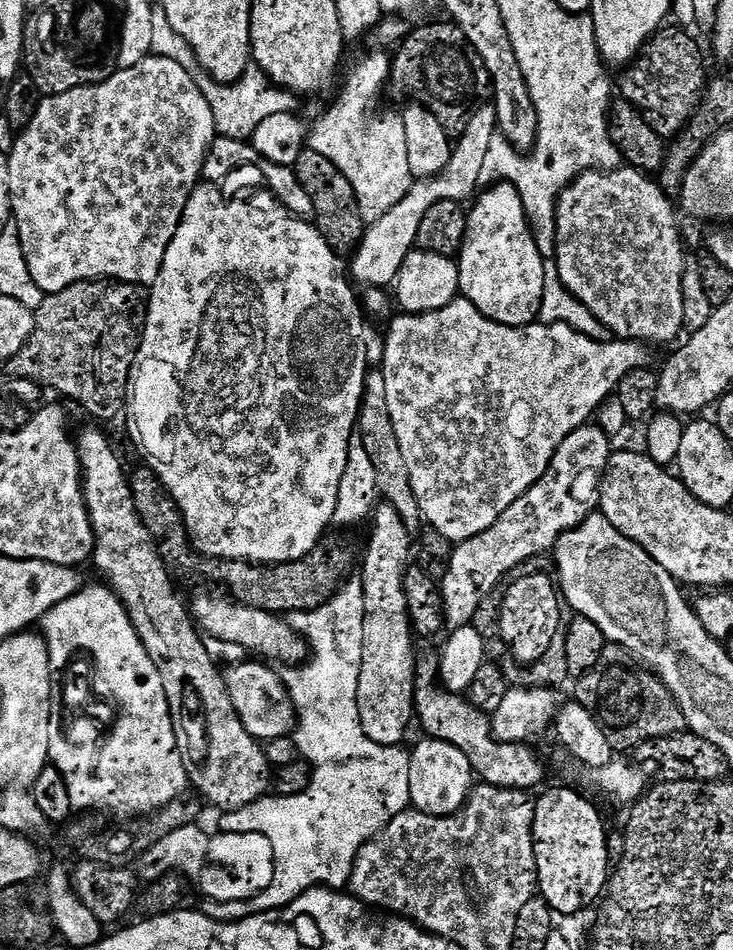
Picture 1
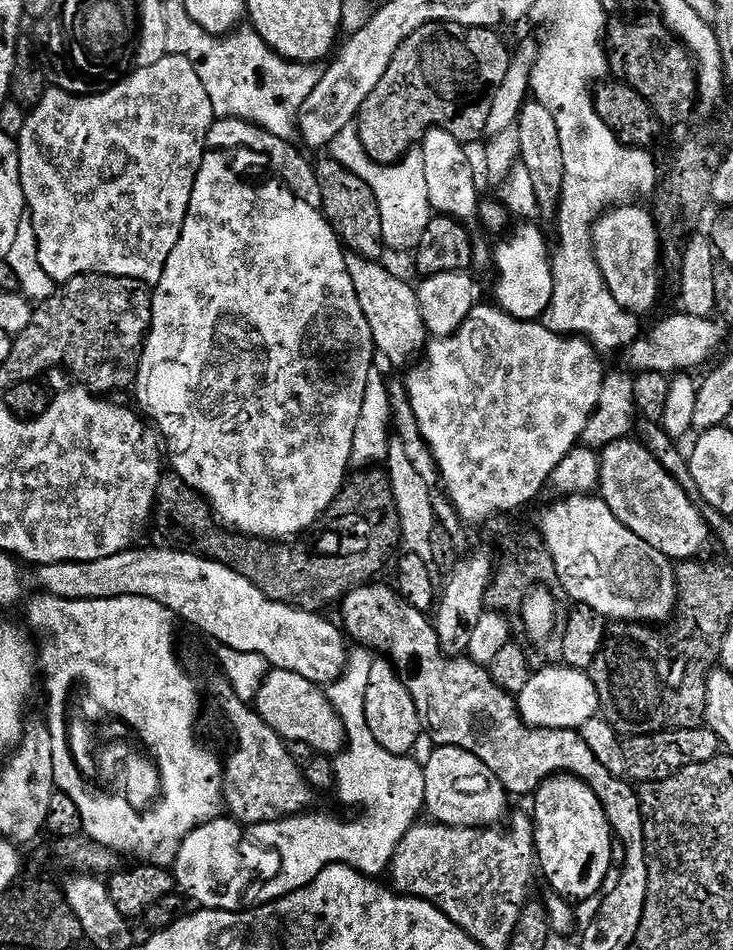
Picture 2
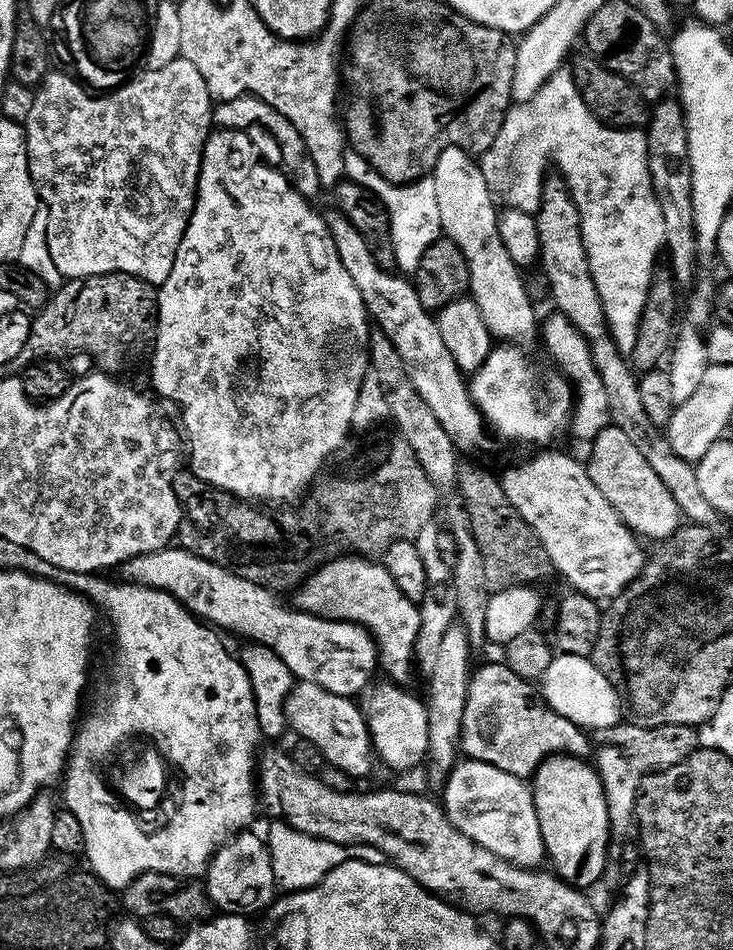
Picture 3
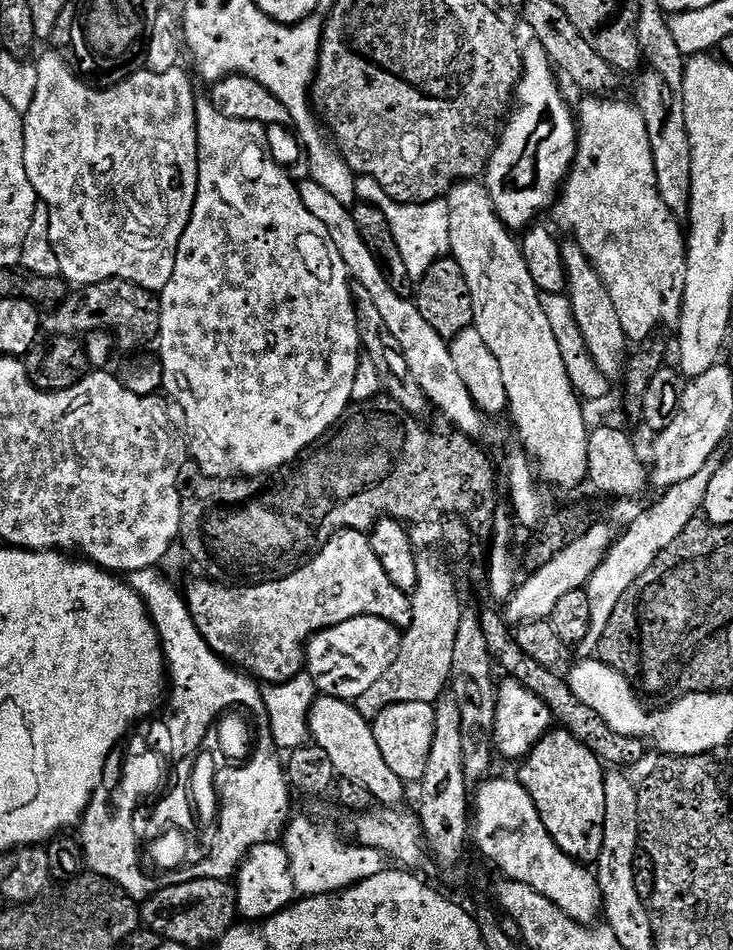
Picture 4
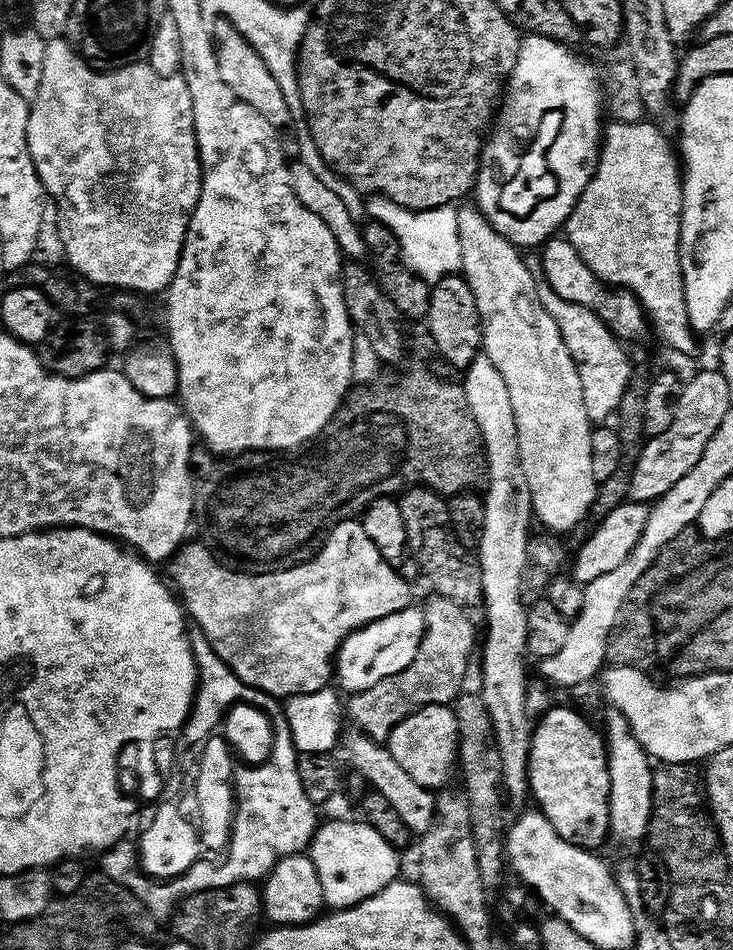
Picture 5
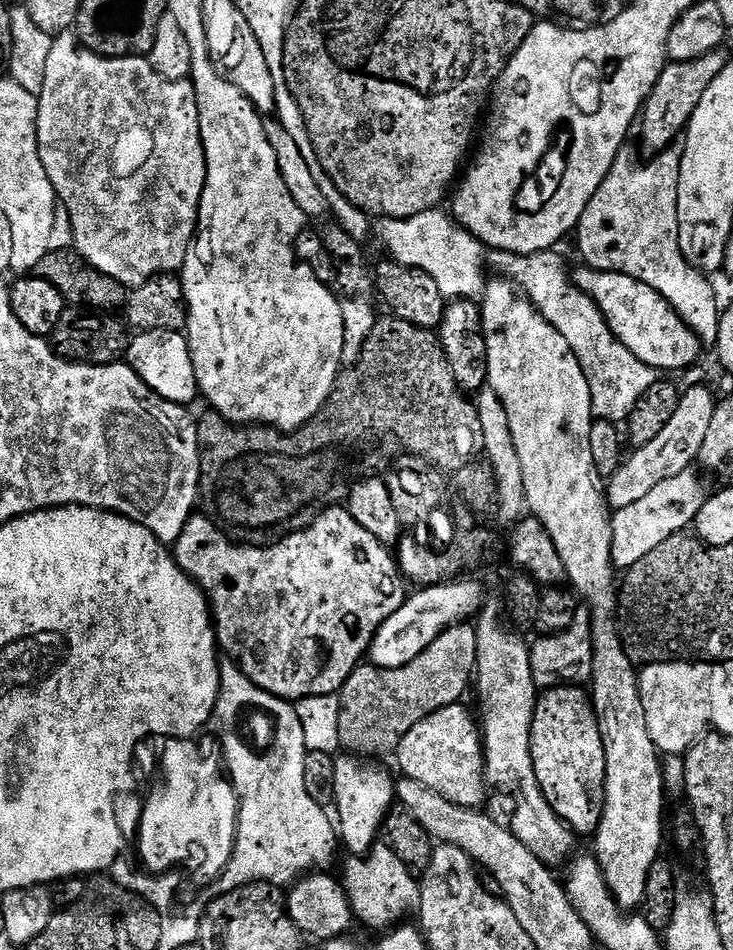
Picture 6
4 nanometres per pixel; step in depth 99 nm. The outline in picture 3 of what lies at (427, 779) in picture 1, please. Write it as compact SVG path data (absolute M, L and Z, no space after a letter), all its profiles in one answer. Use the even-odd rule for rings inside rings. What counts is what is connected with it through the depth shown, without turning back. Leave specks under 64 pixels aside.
M465 759L443 785L442 807L448 821L478 846L519 868L536 870L545 863L544 839L531 787L489 764Z

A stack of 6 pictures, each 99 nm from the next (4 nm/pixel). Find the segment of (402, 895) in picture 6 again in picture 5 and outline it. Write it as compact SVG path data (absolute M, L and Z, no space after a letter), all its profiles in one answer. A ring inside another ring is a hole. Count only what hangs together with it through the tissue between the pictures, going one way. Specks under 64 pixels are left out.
M352 820L321 823L310 845L310 857L318 869L325 905L332 910L358 906L386 886L397 883L401 879L400 856L378 830Z

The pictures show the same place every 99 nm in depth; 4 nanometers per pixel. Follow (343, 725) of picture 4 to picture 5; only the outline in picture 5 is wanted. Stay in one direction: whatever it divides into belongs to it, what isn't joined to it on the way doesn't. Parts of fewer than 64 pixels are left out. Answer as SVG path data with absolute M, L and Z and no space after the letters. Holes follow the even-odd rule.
M348 730L342 736L342 750L343 748L345 762L368 783L371 791L382 794L382 798L386 798L386 802L390 802L390 806L398 810L402 822L406 822L413 834L423 834L430 830L432 821L436 819L436 796L429 789L418 786L418 782L414 782L414 778L410 778L410 774L406 774L406 770L398 766L398 762L394 762L387 747L381 746L362 732Z

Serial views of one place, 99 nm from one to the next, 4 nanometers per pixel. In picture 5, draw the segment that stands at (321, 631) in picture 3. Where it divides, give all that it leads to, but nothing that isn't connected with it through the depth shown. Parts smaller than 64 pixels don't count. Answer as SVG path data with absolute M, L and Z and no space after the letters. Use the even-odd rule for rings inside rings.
M413 606L388 618L378 619L372 624L352 633L340 645L334 661L336 682L348 694L365 692L388 677L400 674L417 657L421 640L425 636L425 614L421 607Z

